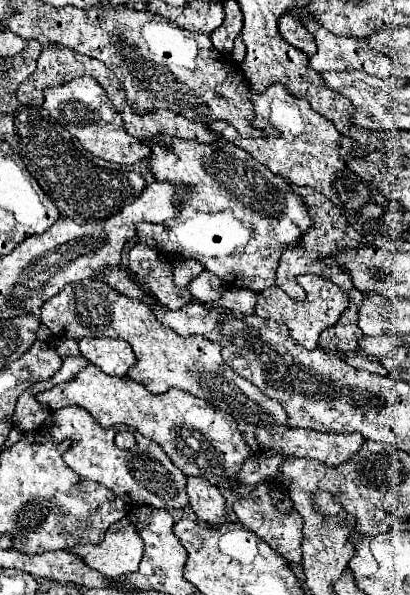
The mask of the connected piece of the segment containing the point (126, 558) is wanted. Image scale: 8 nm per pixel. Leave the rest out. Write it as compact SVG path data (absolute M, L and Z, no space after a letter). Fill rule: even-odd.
M125 516L109 526L101 544L81 544L71 552L85 558L87 566L109 578L121 578L139 570L143 556L143 538L131 520Z

